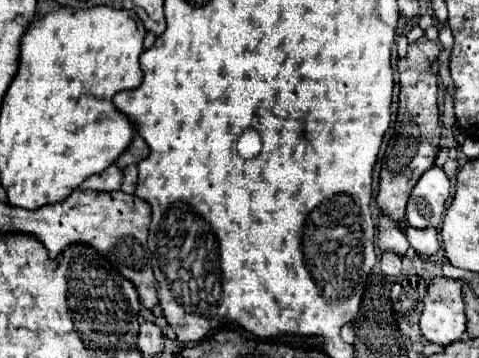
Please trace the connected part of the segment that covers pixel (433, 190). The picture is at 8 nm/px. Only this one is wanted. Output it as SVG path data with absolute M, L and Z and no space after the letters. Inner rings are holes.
M431 167L417 181L407 203L407 223L415 229L441 227L445 203L451 195L451 181L441 167Z

